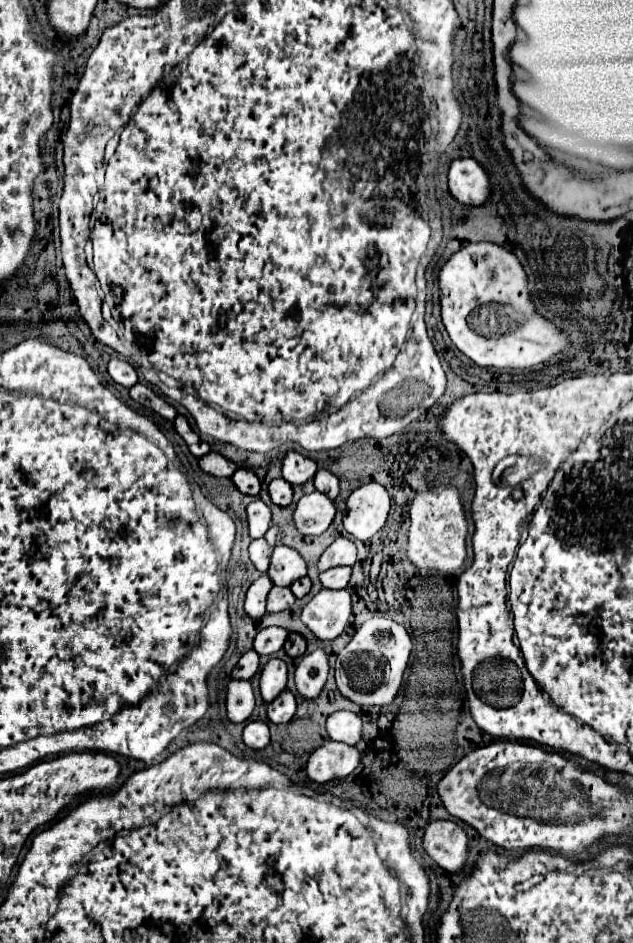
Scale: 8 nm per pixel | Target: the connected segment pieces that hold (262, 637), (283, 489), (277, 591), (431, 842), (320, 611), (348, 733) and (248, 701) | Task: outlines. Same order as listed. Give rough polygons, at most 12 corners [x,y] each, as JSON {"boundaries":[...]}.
{"boundaries":[[[279,626],[263,628],[253,640],[253,650],[275,654],[287,640]],[[277,478],[269,484],[269,498],[277,506],[289,506],[293,488]],[[273,586],[267,612],[283,612],[295,604],[289,588]],[[431,820],[423,850],[461,874],[469,840],[453,820]],[[319,590],[301,622],[323,642],[351,616],[347,590]],[[341,710],[327,718],[333,742],[355,746],[361,738],[361,718]],[[231,680],[227,686],[227,718],[245,722],[255,696],[251,682]]]}

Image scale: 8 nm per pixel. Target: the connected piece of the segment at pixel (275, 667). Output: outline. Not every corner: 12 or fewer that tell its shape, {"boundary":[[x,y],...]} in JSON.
{"boundary":[[279,658],[263,666],[259,678],[263,702],[285,690],[287,666]]}

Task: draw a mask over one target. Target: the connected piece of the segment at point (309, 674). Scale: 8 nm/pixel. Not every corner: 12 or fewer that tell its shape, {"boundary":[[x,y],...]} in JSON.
{"boundary":[[323,650],[305,654],[295,670],[297,692],[317,698],[329,674]]}

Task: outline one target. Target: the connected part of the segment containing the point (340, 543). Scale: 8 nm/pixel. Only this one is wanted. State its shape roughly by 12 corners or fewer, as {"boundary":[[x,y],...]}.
{"boundary":[[337,538],[317,560],[317,570],[353,566],[357,548]]}

